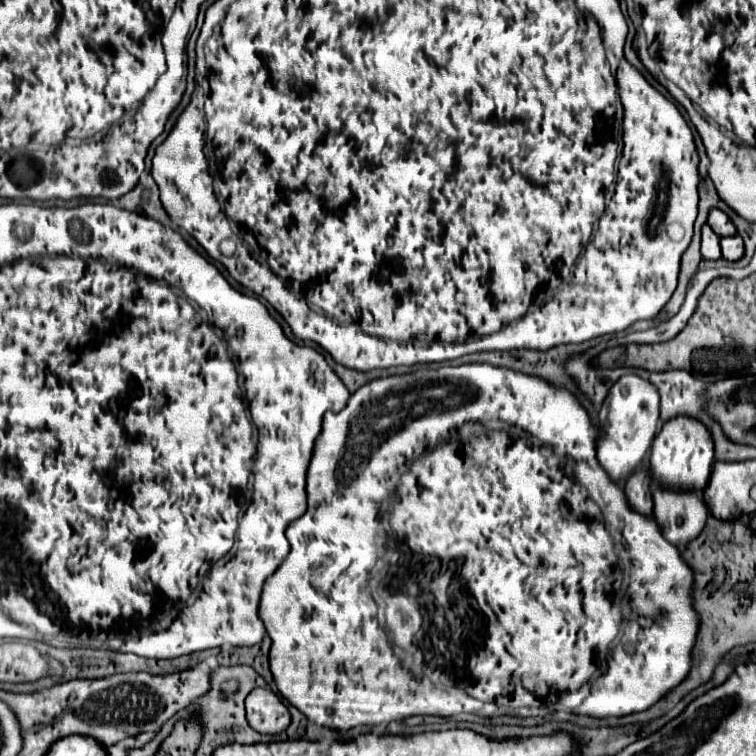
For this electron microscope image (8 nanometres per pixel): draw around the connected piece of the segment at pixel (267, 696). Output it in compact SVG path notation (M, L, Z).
M257 687L247 695L247 721L257 733L283 733L291 723L291 713L269 687Z

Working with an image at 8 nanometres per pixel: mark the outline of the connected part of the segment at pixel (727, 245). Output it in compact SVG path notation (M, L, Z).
M739 235L735 237L721 237L721 249L723 249L723 259L727 261L737 261L743 257L743 241Z

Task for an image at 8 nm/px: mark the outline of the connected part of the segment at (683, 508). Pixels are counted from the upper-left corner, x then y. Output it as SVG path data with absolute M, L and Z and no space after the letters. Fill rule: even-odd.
M653 485L653 503L653 515L663 537L677 547L689 545L707 523L709 509L697 491L675 493Z

